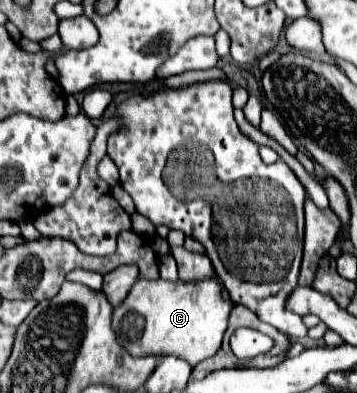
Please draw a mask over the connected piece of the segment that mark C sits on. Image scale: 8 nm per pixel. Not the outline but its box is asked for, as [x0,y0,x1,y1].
[112,277,232,367]

